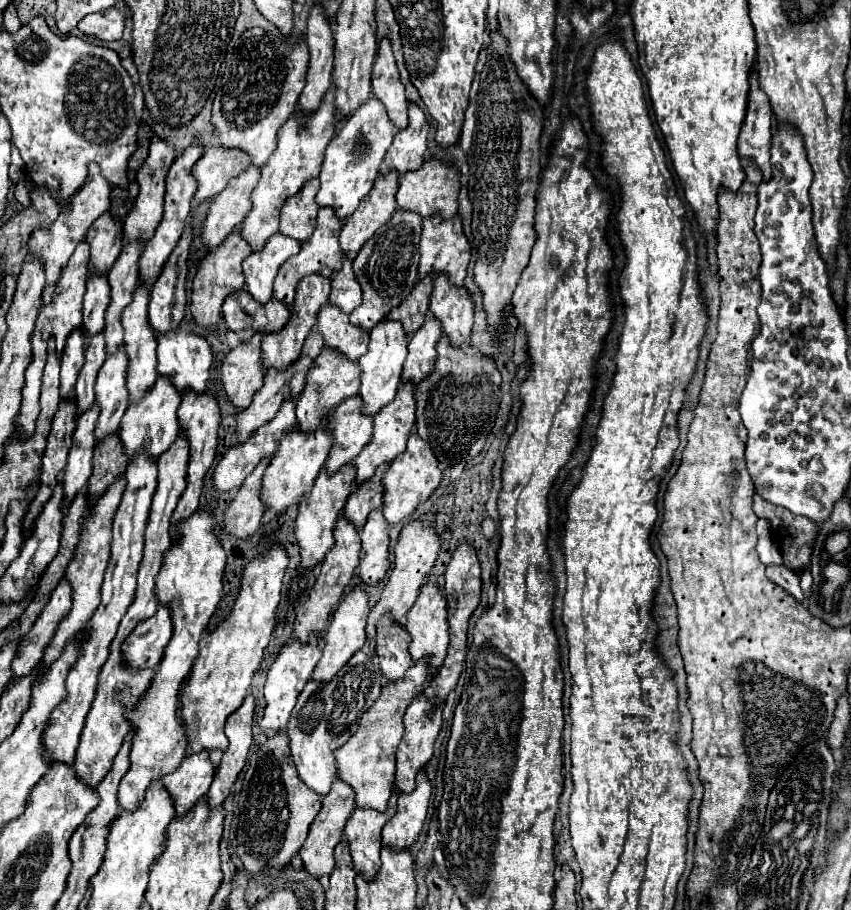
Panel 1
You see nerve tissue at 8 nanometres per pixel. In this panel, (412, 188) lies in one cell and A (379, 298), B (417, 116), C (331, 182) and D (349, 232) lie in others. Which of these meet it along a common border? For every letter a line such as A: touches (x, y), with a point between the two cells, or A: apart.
A: touches (412, 210)
B: touches (414, 169)
C: apart
D: touches (396, 191)

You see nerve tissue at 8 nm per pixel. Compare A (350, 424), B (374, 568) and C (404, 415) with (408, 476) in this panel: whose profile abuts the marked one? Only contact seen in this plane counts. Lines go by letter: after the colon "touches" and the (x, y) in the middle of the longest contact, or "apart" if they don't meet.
A: apart
B: touches (385, 517)
C: touches (405, 447)

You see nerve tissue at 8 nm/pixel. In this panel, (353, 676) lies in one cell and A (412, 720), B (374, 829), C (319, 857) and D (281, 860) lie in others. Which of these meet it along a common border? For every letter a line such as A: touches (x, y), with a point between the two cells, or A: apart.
A: apart
B: apart
C: touches (329, 788)
D: touches (296, 767)

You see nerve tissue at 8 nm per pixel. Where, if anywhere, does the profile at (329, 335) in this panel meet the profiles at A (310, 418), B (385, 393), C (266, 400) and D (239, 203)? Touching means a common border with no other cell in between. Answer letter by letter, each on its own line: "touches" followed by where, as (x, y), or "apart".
A: touches (340, 352)
B: touches (367, 346)
C: touches (321, 334)
D: apart

